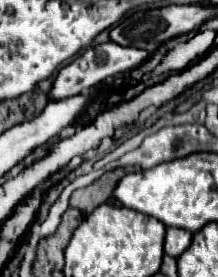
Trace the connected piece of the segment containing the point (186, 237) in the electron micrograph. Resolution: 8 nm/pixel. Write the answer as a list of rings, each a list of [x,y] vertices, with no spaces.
[[[170,227],[166,231],[166,241],[164,241],[164,251],[172,257],[178,257],[182,255],[192,243],[192,233],[186,231],[186,229],[174,229]]]

